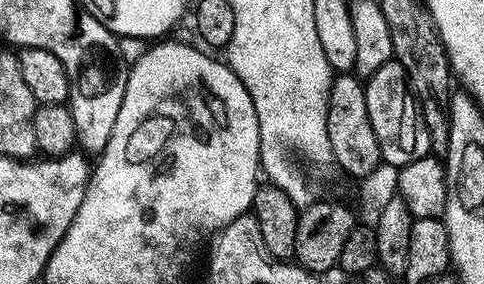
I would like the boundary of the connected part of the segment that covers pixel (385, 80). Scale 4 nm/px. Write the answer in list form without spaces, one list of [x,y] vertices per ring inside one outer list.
[[[396,61],[383,65],[379,69],[375,69],[375,73],[371,73],[371,77],[364,80],[364,84],[367,97],[367,117],[371,117],[371,129],[375,129],[382,160],[386,164],[390,163],[393,169],[400,169],[411,165],[411,161],[419,161],[423,156],[430,154],[429,130],[425,128],[417,96],[409,87],[409,75],[403,69],[403,65],[399,65]]]

